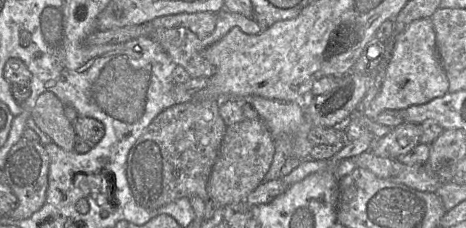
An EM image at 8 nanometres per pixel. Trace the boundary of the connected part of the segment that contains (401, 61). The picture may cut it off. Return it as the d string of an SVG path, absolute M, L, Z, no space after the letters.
M431 18L418 19L398 35L380 91L364 115L374 120L384 110L402 110L412 105L424 104L448 92L449 81L438 56Z

